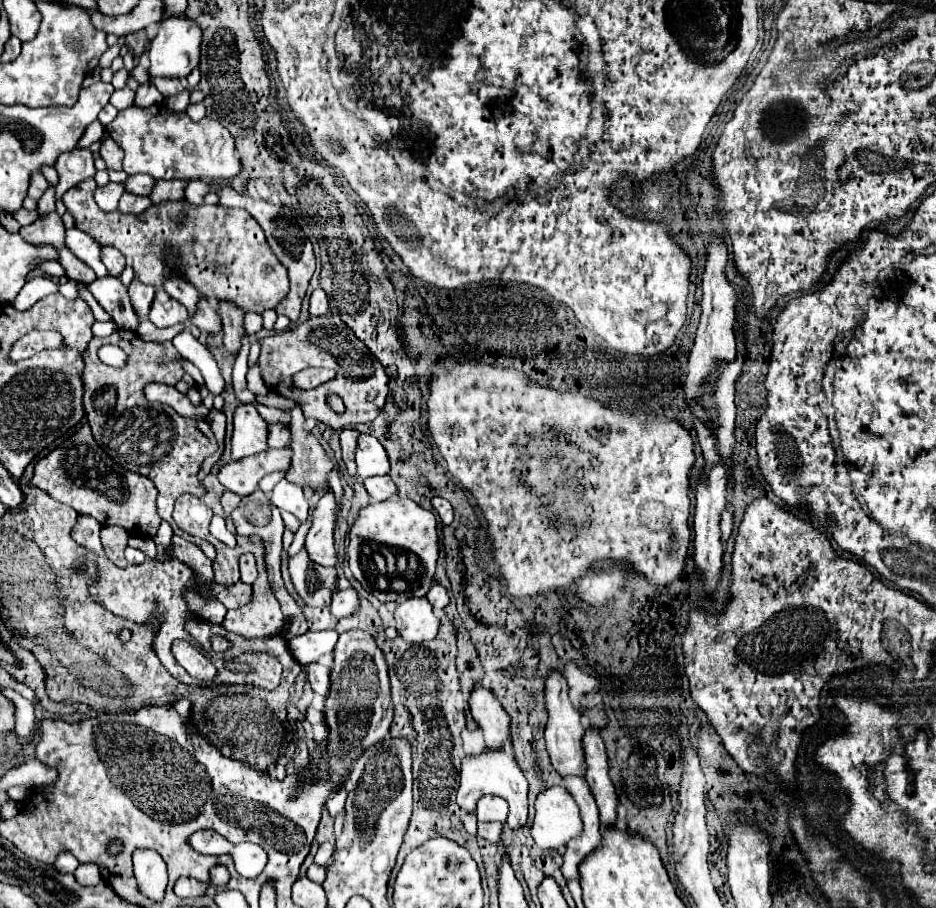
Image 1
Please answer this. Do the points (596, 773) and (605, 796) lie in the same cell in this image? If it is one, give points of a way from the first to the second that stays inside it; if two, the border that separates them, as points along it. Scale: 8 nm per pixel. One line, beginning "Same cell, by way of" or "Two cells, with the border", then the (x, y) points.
Same cell, by way of (601, 785)

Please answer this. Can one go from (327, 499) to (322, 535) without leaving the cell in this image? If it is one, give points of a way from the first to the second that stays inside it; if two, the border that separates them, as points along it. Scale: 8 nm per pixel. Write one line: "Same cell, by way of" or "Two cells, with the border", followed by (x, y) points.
Same cell, by way of (323, 534)

